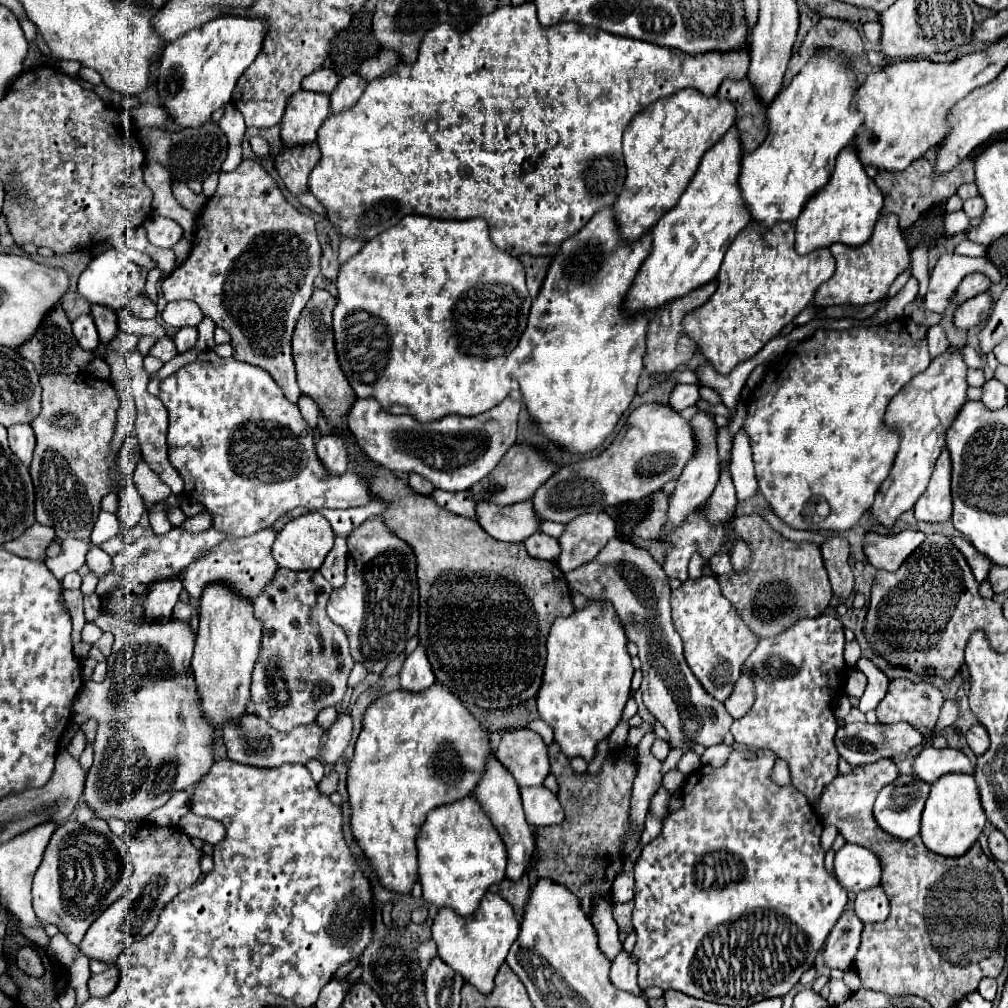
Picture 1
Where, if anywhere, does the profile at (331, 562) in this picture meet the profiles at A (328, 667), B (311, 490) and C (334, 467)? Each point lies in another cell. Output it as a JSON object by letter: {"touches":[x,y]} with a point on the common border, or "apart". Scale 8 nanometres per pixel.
{"A":{"touches":[326,579]},"B":"apart","C":"apart"}

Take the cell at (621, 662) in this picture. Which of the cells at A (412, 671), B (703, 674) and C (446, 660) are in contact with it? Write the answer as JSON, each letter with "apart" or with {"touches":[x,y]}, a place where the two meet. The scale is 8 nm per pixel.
{"A":"apart","B":"apart","C":{"touches":[546,649]}}

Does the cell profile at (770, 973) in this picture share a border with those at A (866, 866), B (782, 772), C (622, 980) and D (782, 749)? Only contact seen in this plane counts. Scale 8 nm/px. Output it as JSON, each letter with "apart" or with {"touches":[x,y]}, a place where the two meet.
{"A":{"touches":[840,882]},"B":{"touches":[773,779]},"C":{"touches":[637,971]},"D":{"touches":[765,748]}}

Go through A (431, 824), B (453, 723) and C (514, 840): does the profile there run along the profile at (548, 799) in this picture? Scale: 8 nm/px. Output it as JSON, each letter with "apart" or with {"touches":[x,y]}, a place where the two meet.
{"A":"apart","B":"apart","C":{"touches":[523,809]}}

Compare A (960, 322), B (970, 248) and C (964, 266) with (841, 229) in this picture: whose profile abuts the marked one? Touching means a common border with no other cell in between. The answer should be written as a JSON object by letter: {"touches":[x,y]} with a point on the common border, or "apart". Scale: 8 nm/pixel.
{"A":"apart","B":"apart","C":"apart"}

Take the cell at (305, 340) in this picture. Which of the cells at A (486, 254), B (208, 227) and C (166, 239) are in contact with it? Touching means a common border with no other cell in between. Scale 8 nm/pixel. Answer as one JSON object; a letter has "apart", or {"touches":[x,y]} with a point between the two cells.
{"A":{"touches":[336,350]},"B":{"touches":[291,343]},"C":"apart"}

